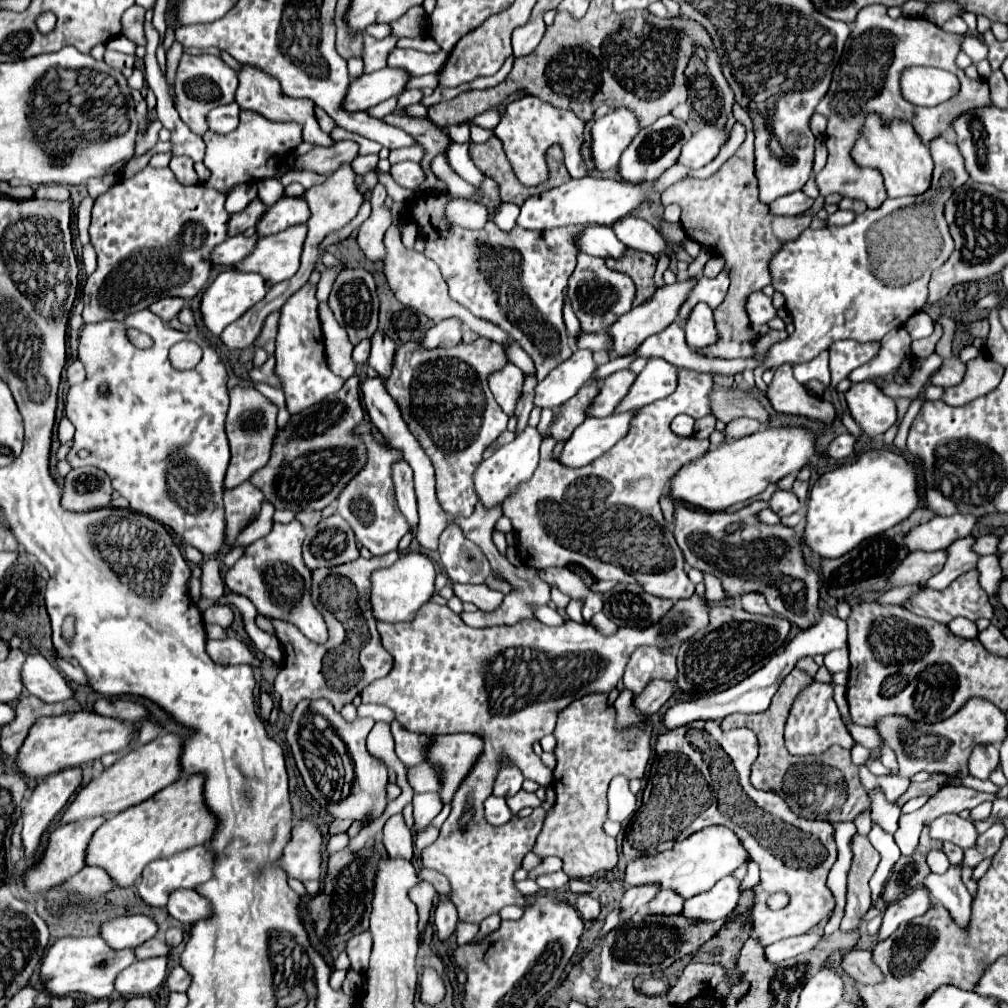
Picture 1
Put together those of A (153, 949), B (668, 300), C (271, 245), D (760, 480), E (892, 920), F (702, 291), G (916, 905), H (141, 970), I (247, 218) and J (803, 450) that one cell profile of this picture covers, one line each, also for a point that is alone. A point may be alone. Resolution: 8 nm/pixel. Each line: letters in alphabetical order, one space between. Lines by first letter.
A
B
C
D J
E G
F
H
I

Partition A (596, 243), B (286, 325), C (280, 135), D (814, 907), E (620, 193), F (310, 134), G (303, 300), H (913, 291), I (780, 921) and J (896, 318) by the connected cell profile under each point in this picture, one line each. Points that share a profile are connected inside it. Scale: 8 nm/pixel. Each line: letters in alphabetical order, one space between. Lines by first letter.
A
B G
C
D I
E
F
H J

